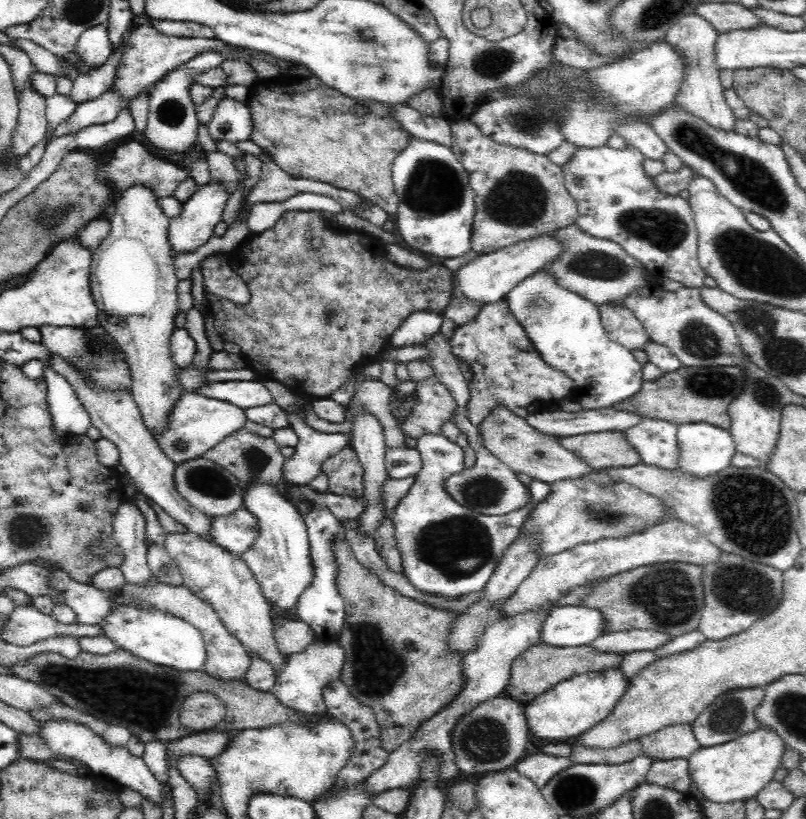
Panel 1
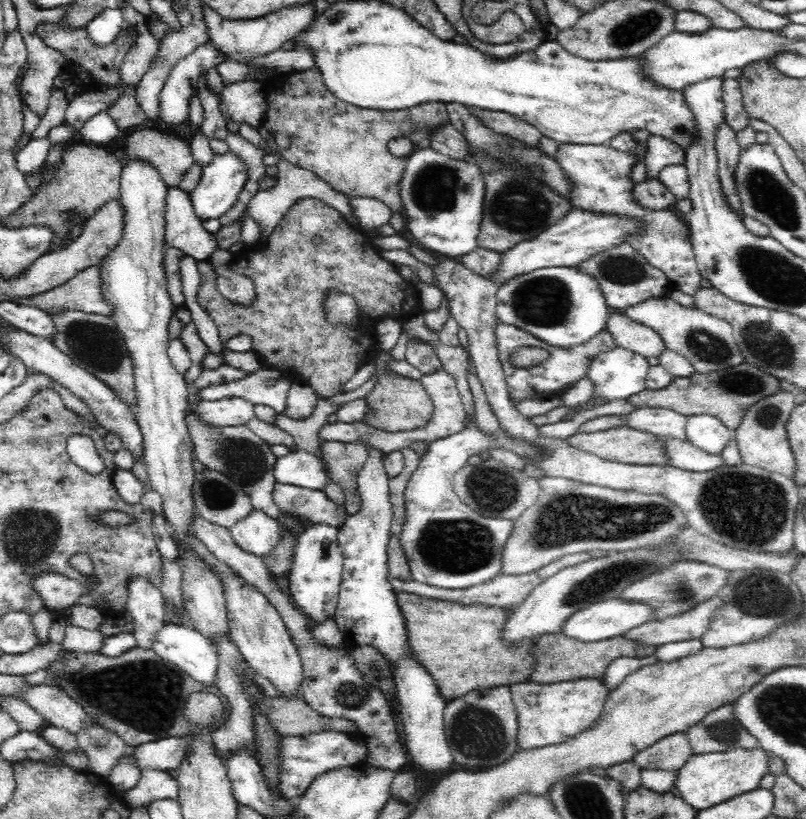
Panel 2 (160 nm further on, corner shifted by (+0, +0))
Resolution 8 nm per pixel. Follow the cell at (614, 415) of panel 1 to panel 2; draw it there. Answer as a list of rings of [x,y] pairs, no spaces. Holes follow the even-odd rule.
[[[637,407],[625,415],[626,427],[637,428],[659,437],[670,437],[686,442],[687,416],[667,408]]]

